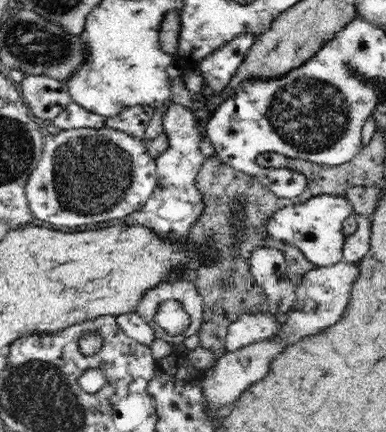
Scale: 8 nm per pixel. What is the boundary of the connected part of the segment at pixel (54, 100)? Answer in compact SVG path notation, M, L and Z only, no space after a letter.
M26 75L18 86L33 116L49 122L72 101L66 81L48 76Z

